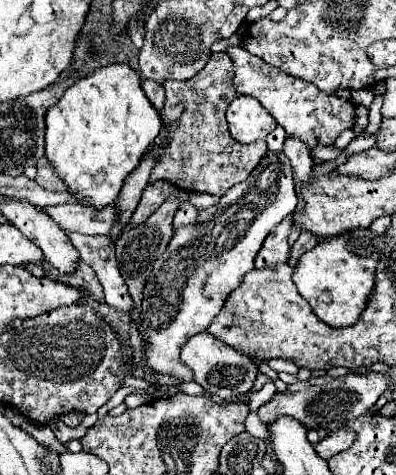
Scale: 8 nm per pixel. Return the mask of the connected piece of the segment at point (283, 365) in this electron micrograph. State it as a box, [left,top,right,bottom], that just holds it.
[267,358,299,374]

